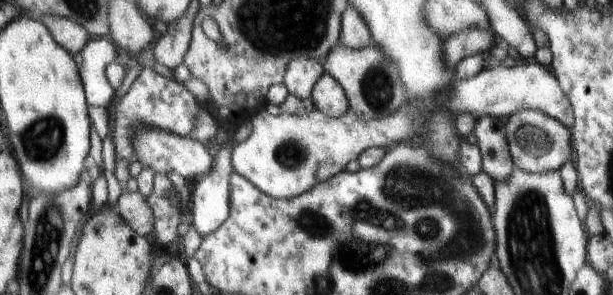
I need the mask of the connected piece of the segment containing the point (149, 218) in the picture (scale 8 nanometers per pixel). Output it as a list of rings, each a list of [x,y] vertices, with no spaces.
[[[139,191],[124,194],[118,199],[118,214],[124,219],[130,228],[141,237],[149,237],[153,232],[154,215],[147,198]]]

